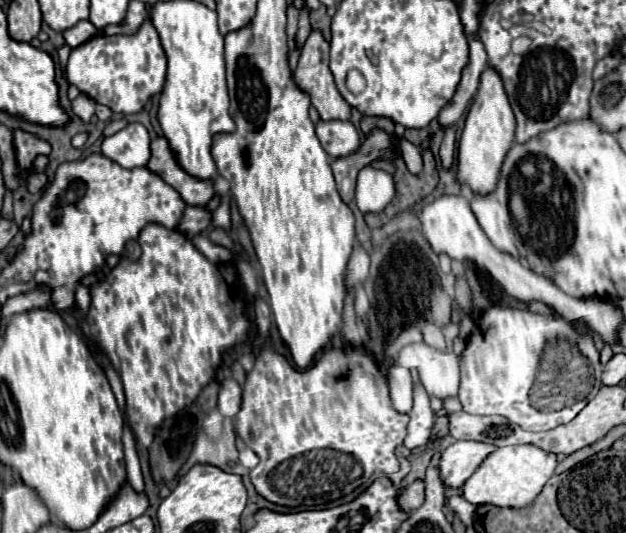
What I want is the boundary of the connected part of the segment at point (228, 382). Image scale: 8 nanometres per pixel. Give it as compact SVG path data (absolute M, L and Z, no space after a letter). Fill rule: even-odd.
M225 379L219 391L217 409L225 417L235 417L241 409L241 385L235 379Z

